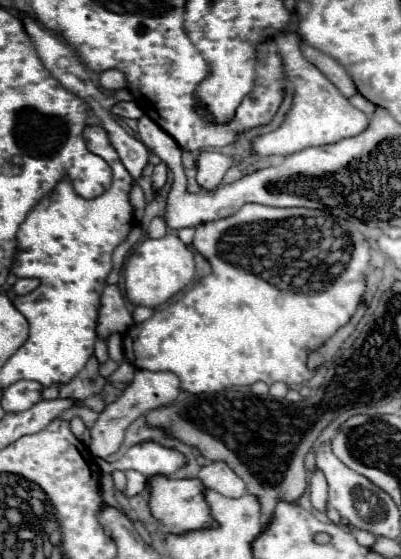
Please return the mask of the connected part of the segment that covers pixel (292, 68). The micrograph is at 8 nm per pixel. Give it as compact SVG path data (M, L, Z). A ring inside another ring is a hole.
M280 32L276 36L276 46L278 46L278 54L282 58L284 64L284 72L288 74L288 80L294 82L294 98L292 98L292 108L290 112L284 116L282 124L262 136L256 136L252 140L252 152L266 158L266 156L288 156L294 154L298 150L310 148L310 146L326 146L326 144L334 144L342 138L350 138L350 136L358 136L360 132L364 132L368 128L370 118L360 112L358 108L354 108L348 98L344 98L340 94L340 90L314 66L310 64L302 52L300 52L300 38L296 32Z

